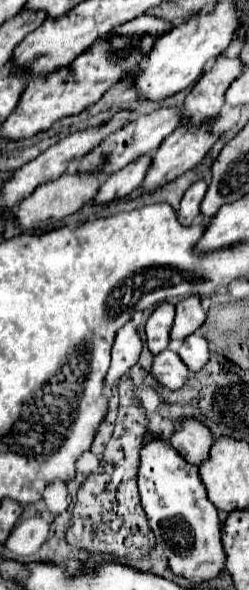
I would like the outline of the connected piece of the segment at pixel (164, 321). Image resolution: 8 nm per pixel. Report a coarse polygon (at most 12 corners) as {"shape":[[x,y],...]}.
{"shape":[[160,304],[146,322],[152,354],[168,348],[174,306]]}

